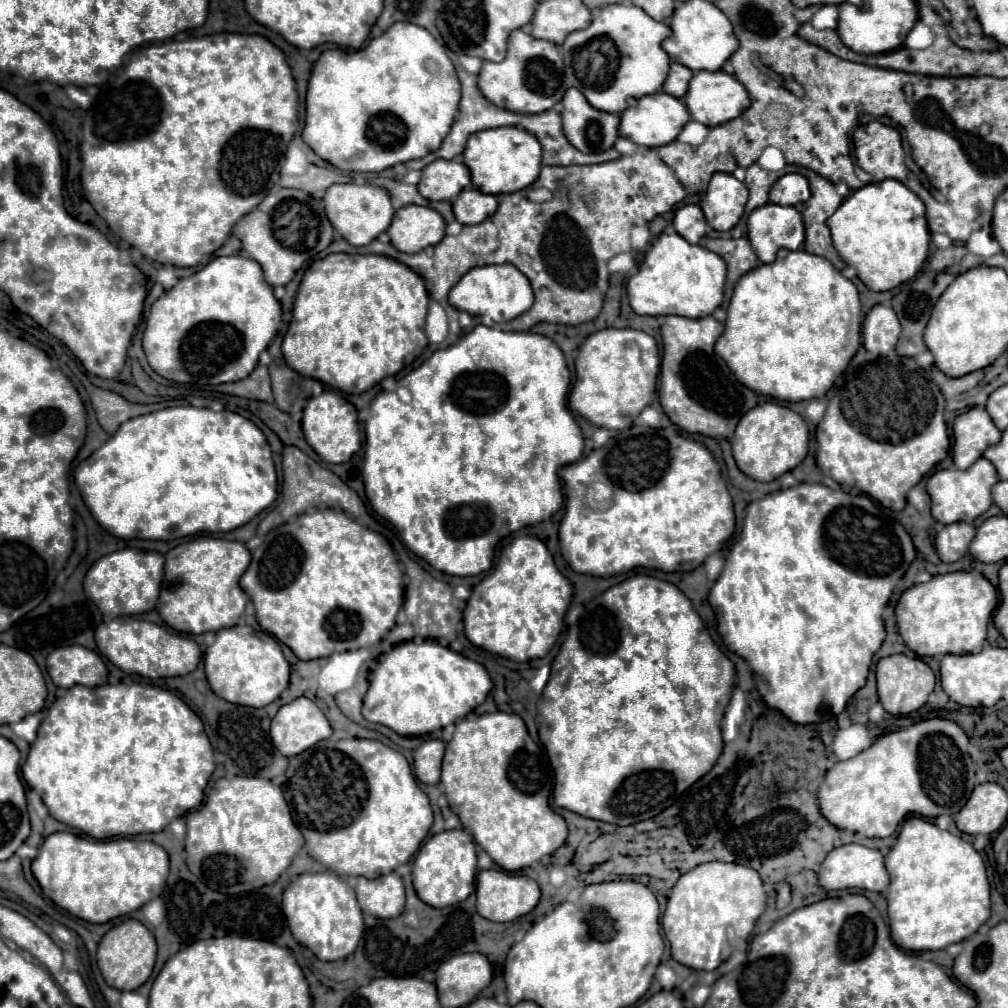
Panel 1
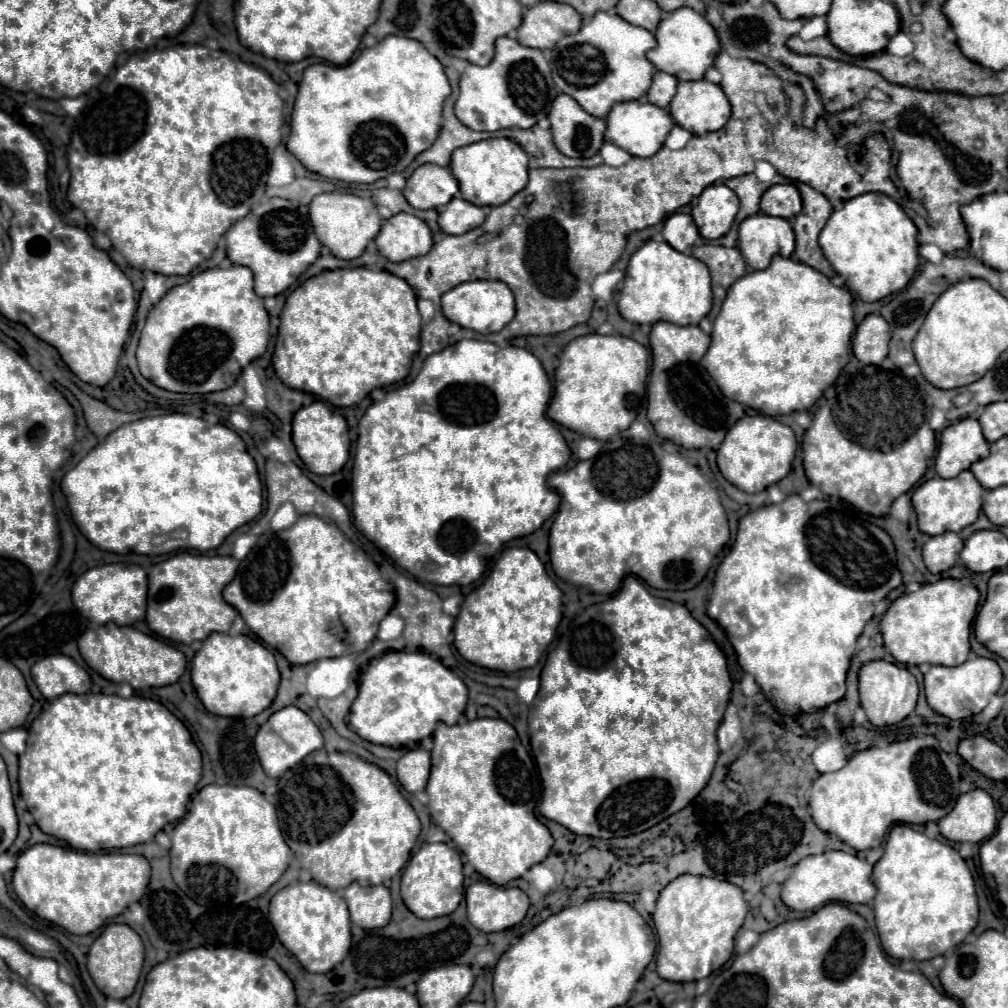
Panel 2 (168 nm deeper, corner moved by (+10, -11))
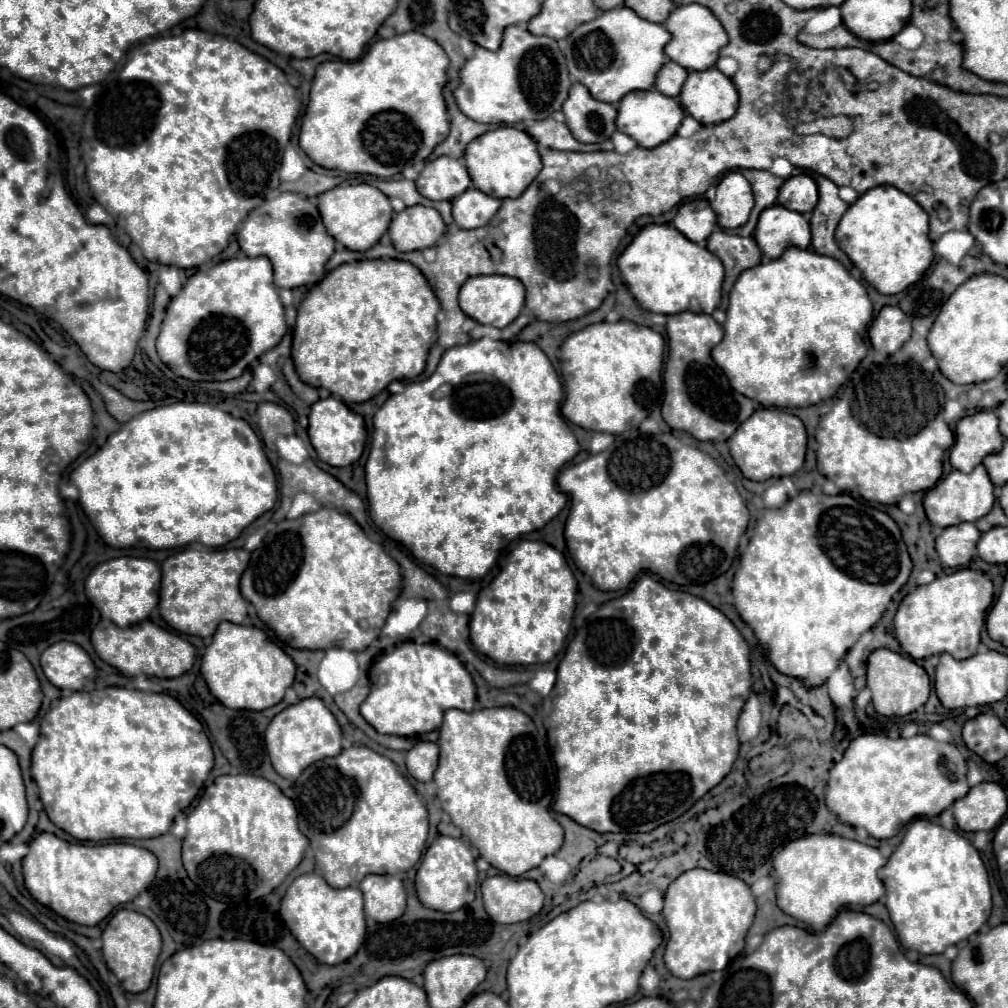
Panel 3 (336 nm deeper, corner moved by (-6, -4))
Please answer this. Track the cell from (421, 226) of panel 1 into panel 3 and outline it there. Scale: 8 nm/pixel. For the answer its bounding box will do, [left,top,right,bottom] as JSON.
[388,205,446,251]

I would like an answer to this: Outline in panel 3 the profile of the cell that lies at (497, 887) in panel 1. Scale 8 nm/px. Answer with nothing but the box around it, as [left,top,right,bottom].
[480,875,544,923]

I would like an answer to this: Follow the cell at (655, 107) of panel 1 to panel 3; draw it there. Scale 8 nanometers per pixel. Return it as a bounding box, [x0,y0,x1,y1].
[616,89,684,149]

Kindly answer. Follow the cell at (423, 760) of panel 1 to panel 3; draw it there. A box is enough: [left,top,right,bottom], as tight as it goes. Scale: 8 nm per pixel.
[406,741,438,781]

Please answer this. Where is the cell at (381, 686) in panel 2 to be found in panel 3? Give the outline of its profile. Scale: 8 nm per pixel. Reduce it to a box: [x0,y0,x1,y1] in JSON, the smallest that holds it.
[360,641,476,737]

